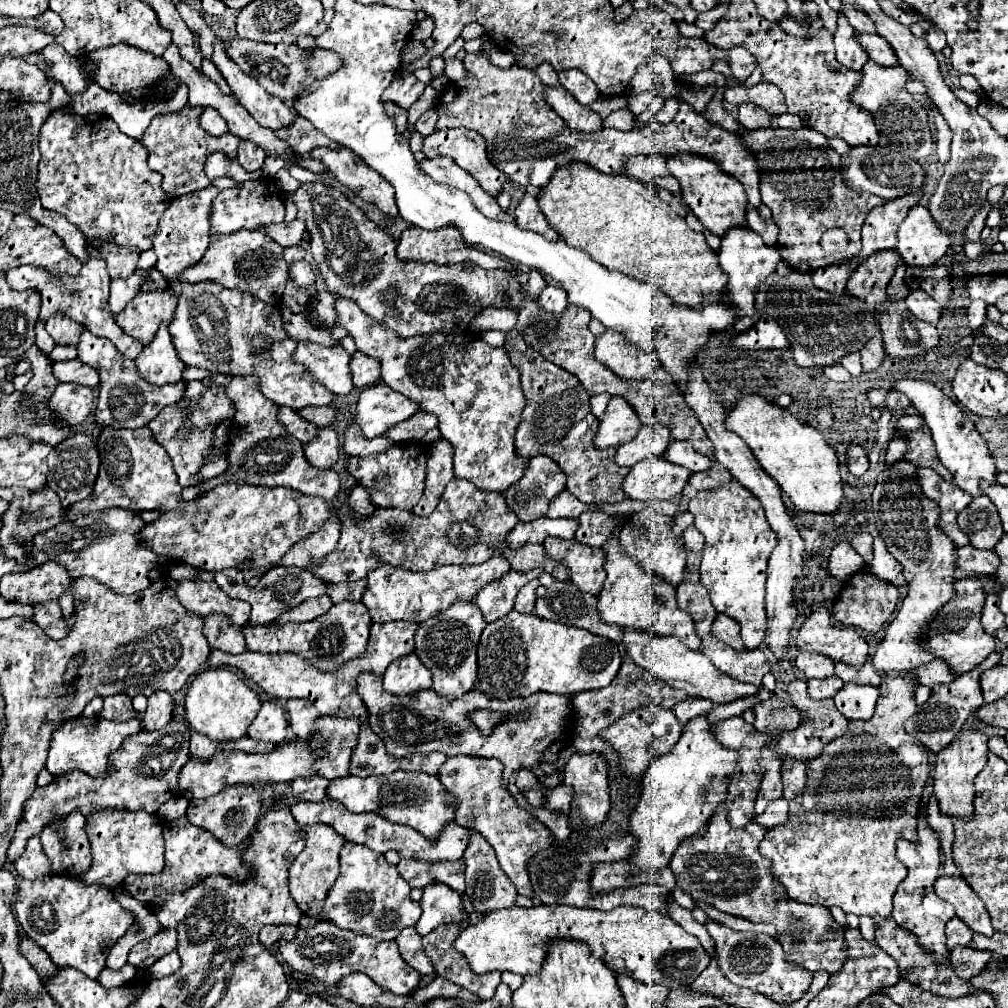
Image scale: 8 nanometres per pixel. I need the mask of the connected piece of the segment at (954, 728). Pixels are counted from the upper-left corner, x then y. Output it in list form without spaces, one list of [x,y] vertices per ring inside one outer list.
[[[992,653],[986,661],[982,661],[980,667],[960,675],[956,681],[952,681],[952,685],[940,685],[940,687],[932,689],[928,703],[916,711],[916,717],[906,721],[906,731],[926,749],[940,751],[960,733],[964,723],[978,711],[978,707],[982,707],[984,699],[982,699],[982,689],[980,689],[980,675],[982,675],[982,671],[996,667],[998,663],[1000,663],[1000,653]]]

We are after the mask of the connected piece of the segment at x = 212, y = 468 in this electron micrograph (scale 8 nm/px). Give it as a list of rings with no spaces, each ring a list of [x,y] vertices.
[[[222,456],[218,461],[204,465],[198,477],[205,480],[210,479],[223,474],[226,469],[228,469],[228,461],[225,456]]]

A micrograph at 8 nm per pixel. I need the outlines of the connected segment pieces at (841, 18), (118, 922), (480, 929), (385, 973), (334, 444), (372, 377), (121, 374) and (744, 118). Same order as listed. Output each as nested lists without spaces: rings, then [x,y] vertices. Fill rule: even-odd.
[[[838,13],[838,27],[834,33],[834,45],[836,45],[836,59],[850,69],[858,71],[868,61],[868,55],[862,49],[860,39],[856,37],[854,27],[848,23],[848,17],[844,13]]]
[[[44,875],[44,877],[36,877],[32,881],[22,879],[18,885],[14,911],[16,911],[16,919],[18,919],[24,935],[34,939],[36,943],[40,943],[42,949],[48,951],[50,959],[58,967],[74,967],[90,979],[98,977],[98,973],[104,969],[104,961],[106,961],[110,949],[134,921],[134,915],[130,911],[122,909],[120,903],[114,901],[112,891],[108,887],[84,885],[80,879],[72,879],[72,877],[64,877],[64,875]]]
[[[568,905],[496,909],[484,915],[484,919],[464,927],[452,945],[466,957],[470,969],[478,975],[490,971],[536,975],[540,973],[546,943],[556,937],[586,941],[592,953],[604,959],[614,973],[624,971],[642,983],[666,985],[668,989],[692,985],[710,961],[710,955],[700,941],[686,933],[678,923],[658,911],[640,907],[614,907],[610,911]]]
[[[320,921],[318,925],[310,927],[298,927],[292,941],[278,941],[278,949],[292,969],[316,977],[326,985],[334,985],[336,981],[340,981],[340,977],[346,977],[350,973],[366,973],[380,987],[396,995],[408,995],[420,985],[420,973],[416,973],[416,969],[412,969],[402,959],[396,941],[376,941],[368,935],[340,929],[330,921]]]
[[[329,426],[319,428],[318,436],[310,443],[304,445],[304,455],[306,459],[318,467],[318,469],[328,469],[338,461],[340,451],[338,446],[339,435]]]
[[[356,351],[350,363],[350,373],[356,387],[370,387],[380,379],[380,361]]]
[[[84,331],[80,335],[78,343],[78,359],[90,367],[94,367],[100,375],[100,395],[98,395],[98,407],[94,411],[96,421],[100,425],[112,425],[122,429],[138,429],[148,425],[164,407],[174,405],[182,399],[184,393],[184,381],[176,385],[152,385],[148,383],[148,389],[142,387],[142,379],[136,373],[136,365],[132,359],[124,357],[112,341],[94,337],[90,331]]]
[[[740,103],[738,105],[738,121],[744,129],[758,129],[758,127],[770,127],[770,115],[764,113],[764,109],[760,109],[754,103]]]

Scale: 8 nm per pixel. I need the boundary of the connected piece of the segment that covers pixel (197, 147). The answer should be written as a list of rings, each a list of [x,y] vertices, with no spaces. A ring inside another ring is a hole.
[[[186,107],[178,113],[170,115],[158,115],[152,119],[150,127],[142,135],[142,143],[148,147],[148,167],[152,171],[158,171],[164,181],[162,189],[170,197],[180,197],[184,193],[192,193],[200,187],[210,185],[210,179],[204,175],[204,159],[208,153],[214,151],[214,147],[224,147],[224,153],[228,157],[236,157],[236,147],[240,143],[238,137],[232,137],[232,133],[226,133],[222,137],[214,137],[206,133],[198,125],[198,115],[202,107]]]

